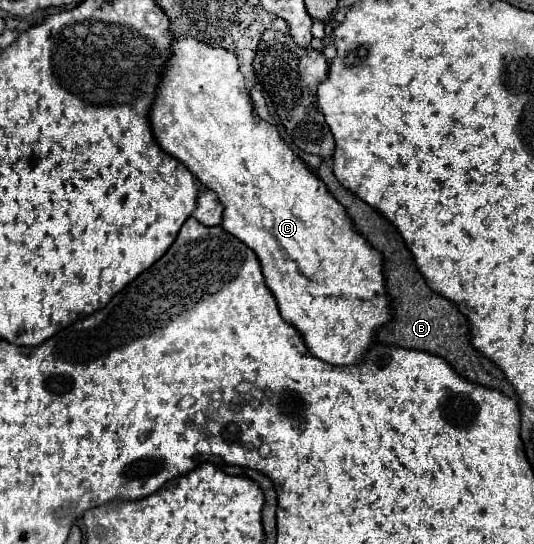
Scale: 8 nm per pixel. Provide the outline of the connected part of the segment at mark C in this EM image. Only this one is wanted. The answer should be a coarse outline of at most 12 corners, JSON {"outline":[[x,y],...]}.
{"outline":[[178,37],[150,111],[308,351],[392,319],[382,253],[236,55]]}

